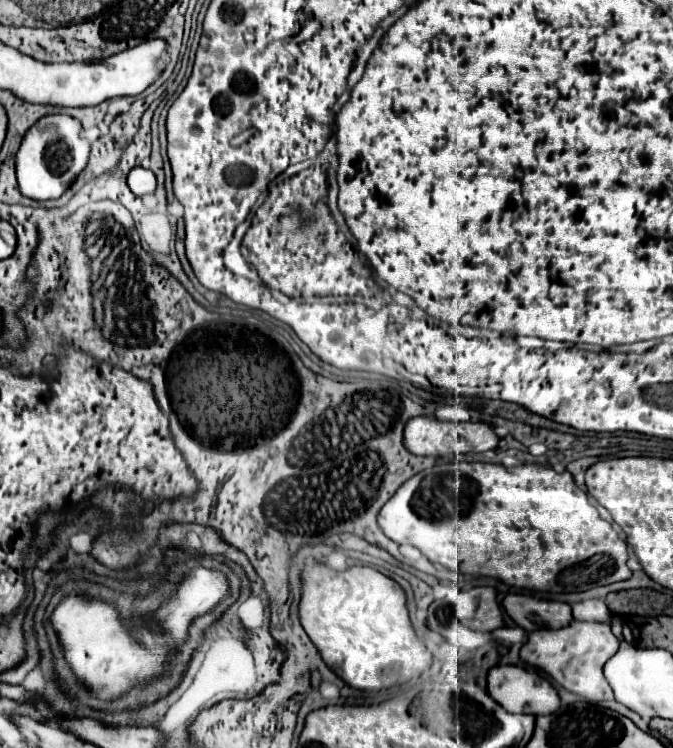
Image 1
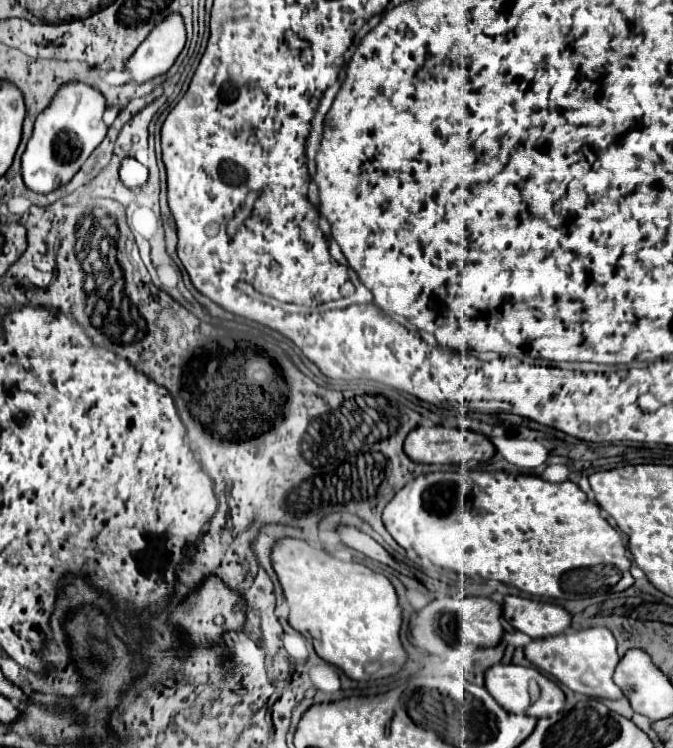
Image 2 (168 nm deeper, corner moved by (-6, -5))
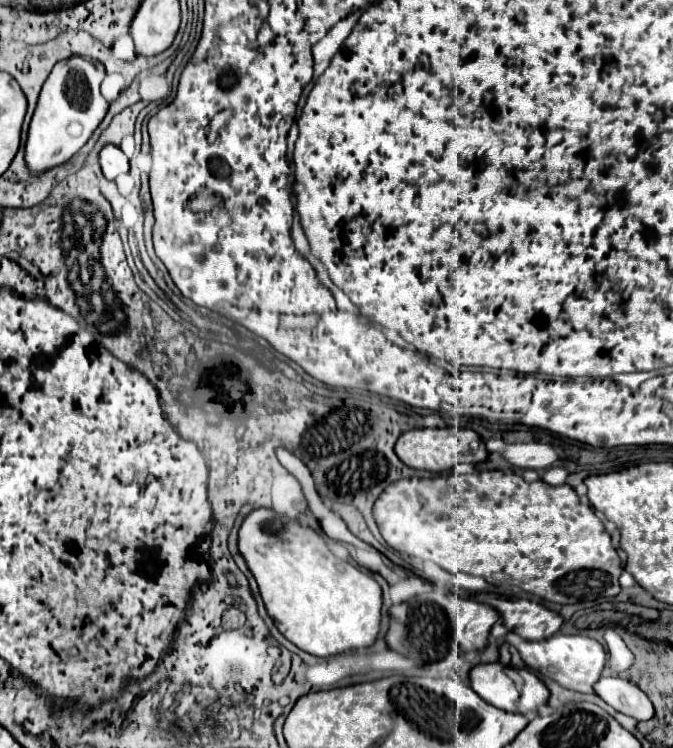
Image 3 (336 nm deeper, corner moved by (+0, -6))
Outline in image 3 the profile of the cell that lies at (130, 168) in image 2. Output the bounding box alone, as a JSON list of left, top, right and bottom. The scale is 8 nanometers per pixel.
[99,144,129,180]

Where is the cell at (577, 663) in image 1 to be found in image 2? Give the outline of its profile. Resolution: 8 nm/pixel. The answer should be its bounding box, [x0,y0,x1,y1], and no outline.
[525,627,623,699]

